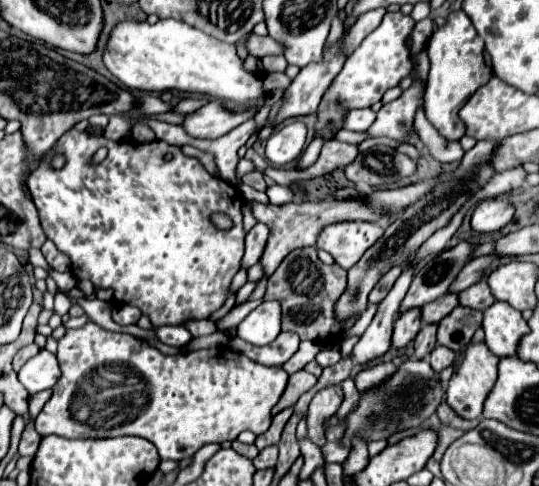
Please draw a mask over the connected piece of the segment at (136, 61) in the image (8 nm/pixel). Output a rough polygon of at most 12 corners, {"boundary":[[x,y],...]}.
{"boundary":[[176,19],[118,23],[104,65],[128,89],[266,97],[228,45]]}

